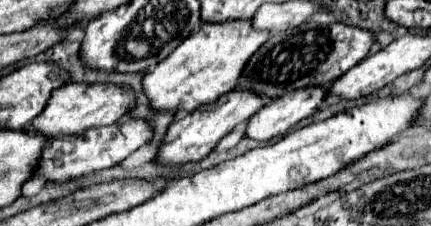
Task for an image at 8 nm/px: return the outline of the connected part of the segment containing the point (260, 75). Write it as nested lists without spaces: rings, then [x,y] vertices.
[[[302,23],[300,27],[274,33],[246,63],[236,89],[252,91],[260,97],[278,99],[286,93],[304,87],[324,87],[336,77],[342,77],[362,57],[368,55],[374,37],[370,31],[348,27],[342,23]]]

